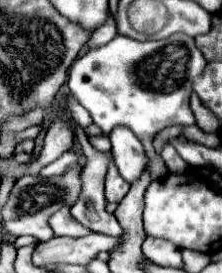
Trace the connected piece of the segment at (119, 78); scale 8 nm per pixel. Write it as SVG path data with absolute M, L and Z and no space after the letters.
M174 33L170 39L162 41L136 41L116 35L110 43L88 51L74 61L68 71L68 89L104 133L110 133L114 125L126 125L134 131L150 159L150 177L156 180L164 178L168 169L155 153L152 139L164 127L194 125L188 101L192 79L198 77L204 67L206 59L188 35Z

